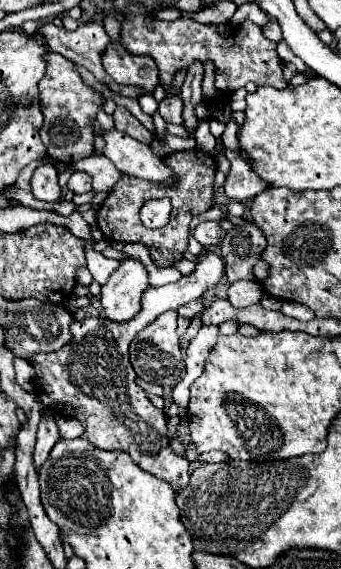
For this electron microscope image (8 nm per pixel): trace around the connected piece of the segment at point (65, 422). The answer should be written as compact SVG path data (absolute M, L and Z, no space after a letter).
M57 415L57 427L59 427L61 439L75 439L75 437L81 437L85 431L85 427L77 419L71 419L65 415Z

